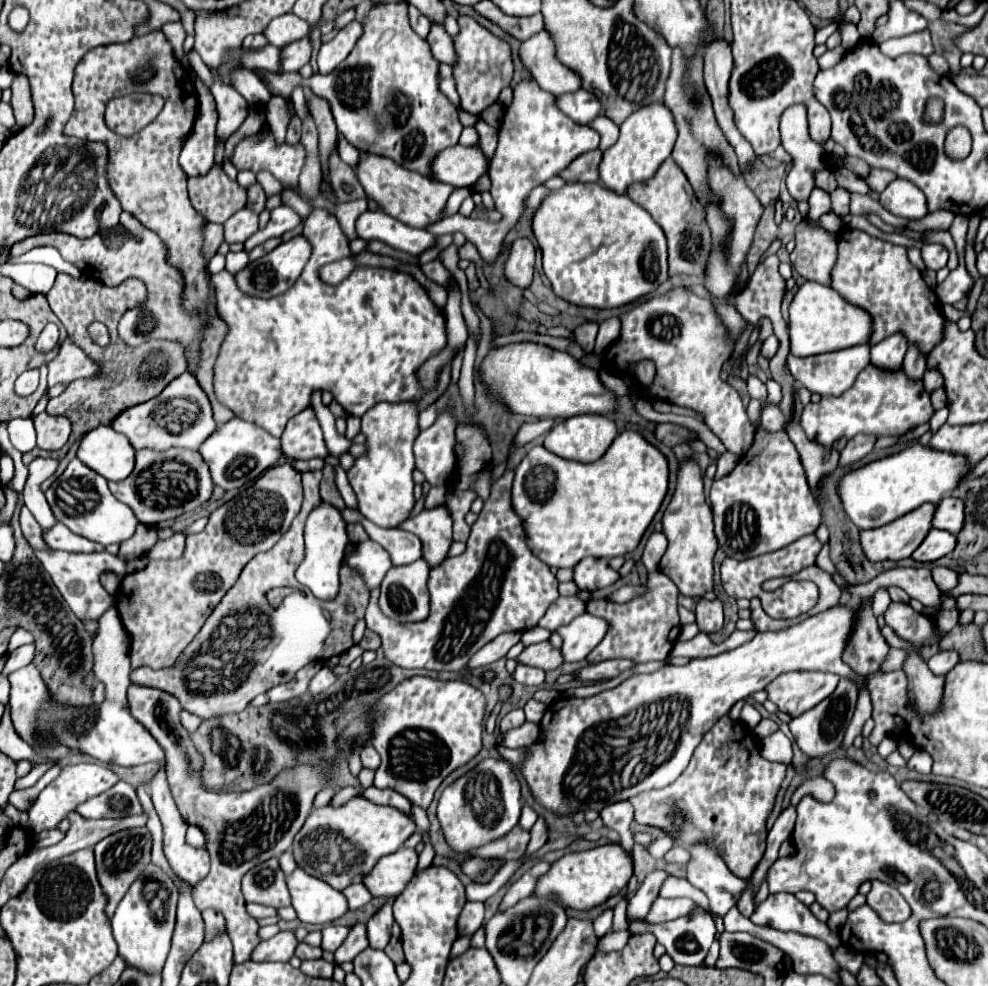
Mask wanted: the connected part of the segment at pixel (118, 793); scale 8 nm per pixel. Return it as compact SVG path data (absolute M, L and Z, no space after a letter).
M118 781L114 787L80 803L76 813L84 819L102 819L102 817L126 817L142 813L142 805L136 797L136 789L124 781Z

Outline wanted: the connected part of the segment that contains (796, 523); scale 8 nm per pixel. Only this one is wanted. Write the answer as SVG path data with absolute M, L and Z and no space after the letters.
M758 425L748 453L734 471L712 483L710 501L718 545L738 561L778 551L804 535L816 533L822 523L794 443L786 433L768 433Z

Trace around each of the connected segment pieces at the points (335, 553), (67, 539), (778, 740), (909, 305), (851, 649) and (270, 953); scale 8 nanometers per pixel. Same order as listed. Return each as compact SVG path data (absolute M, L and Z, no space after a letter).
M320 501L318 507L314 507L306 519L306 559L296 571L296 579L306 585L316 597L320 599L334 599L338 593L338 571L344 559L344 549L348 543L346 535L346 521L342 519L342 513L332 507L330 503Z
M56 523L50 529L44 529L42 537L44 537L44 541L50 549L62 549L62 551L74 551L74 553L92 553L92 551L102 551L104 549L102 545L72 533L62 523Z
M782 731L772 733L770 737L762 739L760 753L769 761L775 761L789 765L792 763L792 742Z
M844 229L840 243L838 243L838 263L834 265L834 275L832 275L832 287L852 305L864 309L872 317L872 335L868 345L876 345L888 335L902 333L908 341L908 345L916 345L922 355L928 355L942 339L944 339L944 315L942 315L942 305L936 297L936 293L924 283L920 271L908 261L906 257L906 247L876 239L866 235L864 231L850 231Z
M864 601L860 605L854 635L850 637L850 643L844 651L844 659L854 673L868 677L882 669L888 651L890 647L878 629L878 621L876 615L872 613L870 601Z
M280 931L268 941L262 941L256 949L252 959L254 961L290 961L294 957L298 939L294 931Z

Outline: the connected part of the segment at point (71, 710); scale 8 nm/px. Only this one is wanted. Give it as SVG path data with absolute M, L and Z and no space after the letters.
M110 607L110 611L106 611L106 615L100 617L100 629L92 645L94 674L106 688L106 701L100 705L74 707L74 705L56 703L34 663L10 673L8 675L8 681L10 681L8 705L10 705L10 719L16 733L34 749L64 745L68 749L90 755L98 761L120 765L120 767L132 767L132 765L142 765L150 761L164 763L162 747L132 717L126 705L126 689L130 685L130 671L132 671L126 641L128 641L128 633L118 617L118 611L116 607Z

